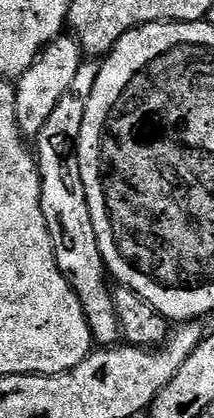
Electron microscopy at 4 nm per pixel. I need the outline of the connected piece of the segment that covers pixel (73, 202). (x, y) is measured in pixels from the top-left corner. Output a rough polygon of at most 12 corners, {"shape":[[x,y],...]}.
{"shape":[[83,60],[36,138],[56,263],[91,338],[122,332],[78,162],[101,62]]}

